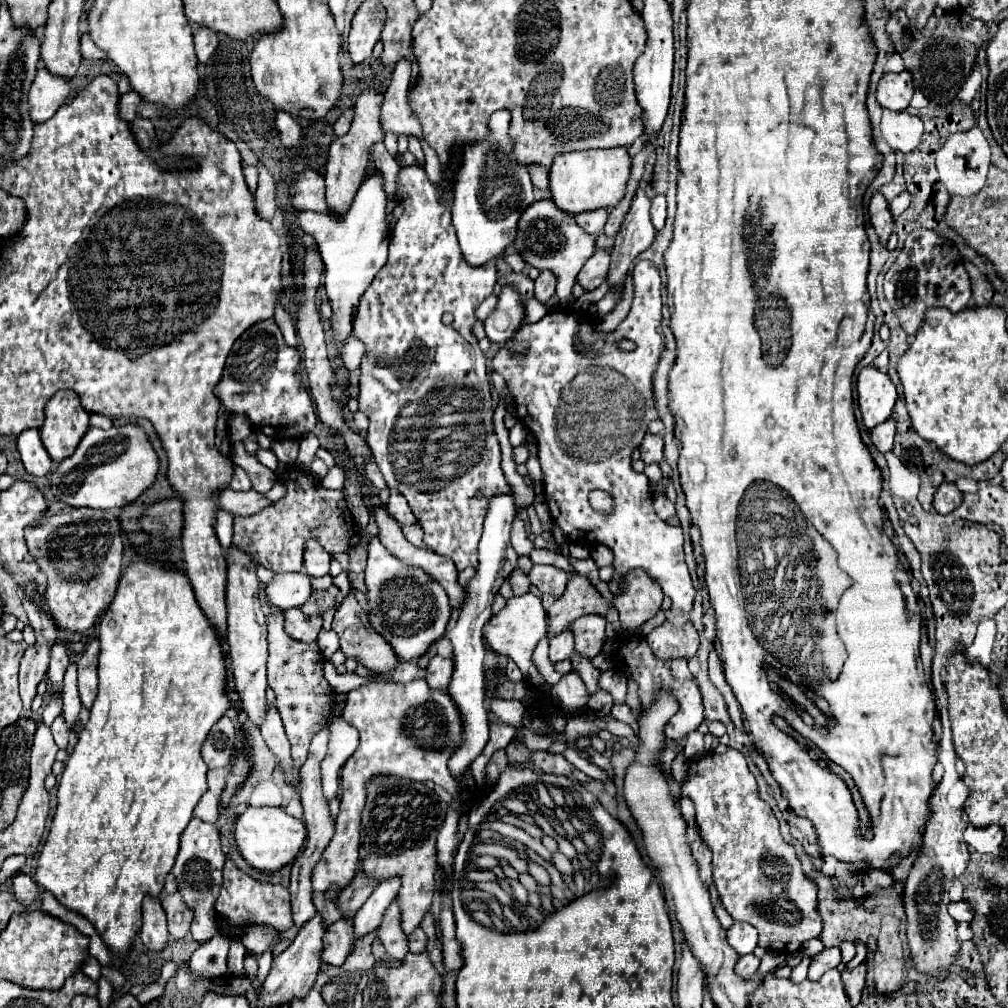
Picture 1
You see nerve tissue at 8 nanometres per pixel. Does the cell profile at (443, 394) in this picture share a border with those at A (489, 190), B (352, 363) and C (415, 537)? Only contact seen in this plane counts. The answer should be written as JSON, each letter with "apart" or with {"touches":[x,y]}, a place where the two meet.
{"A":{"touches":[457,238]},"B":{"touches":[365,347]},"C":{"touches":[423,533]}}

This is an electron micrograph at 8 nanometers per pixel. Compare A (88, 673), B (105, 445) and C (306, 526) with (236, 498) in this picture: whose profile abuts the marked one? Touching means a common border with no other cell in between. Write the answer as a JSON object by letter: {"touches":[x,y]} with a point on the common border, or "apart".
{"A":"apart","B":"apart","C":{"touches":[253,513]}}

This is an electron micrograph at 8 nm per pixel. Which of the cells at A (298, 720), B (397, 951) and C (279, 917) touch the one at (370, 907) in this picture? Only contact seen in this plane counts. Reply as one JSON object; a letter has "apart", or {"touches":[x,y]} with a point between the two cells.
{"A":"apart","B":{"touches":[385,914]},"C":"apart"}

